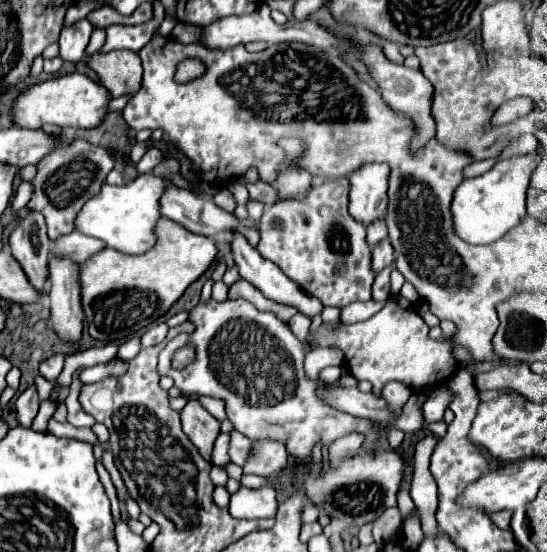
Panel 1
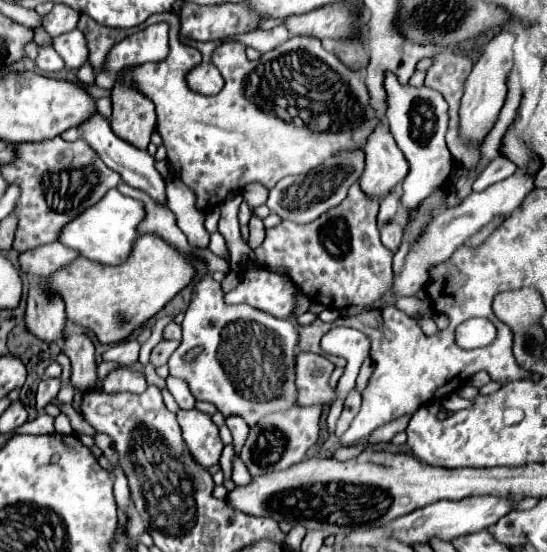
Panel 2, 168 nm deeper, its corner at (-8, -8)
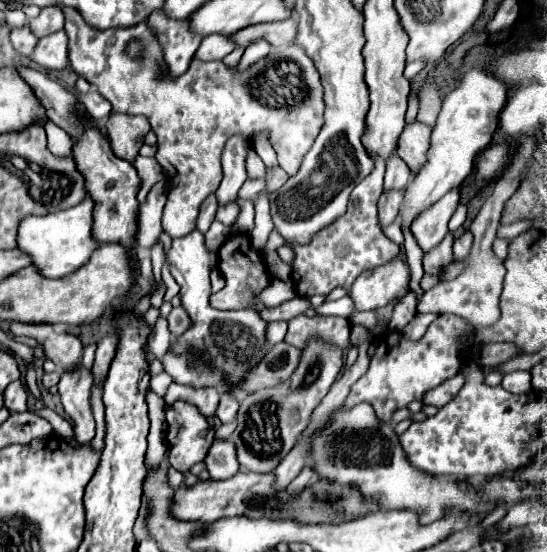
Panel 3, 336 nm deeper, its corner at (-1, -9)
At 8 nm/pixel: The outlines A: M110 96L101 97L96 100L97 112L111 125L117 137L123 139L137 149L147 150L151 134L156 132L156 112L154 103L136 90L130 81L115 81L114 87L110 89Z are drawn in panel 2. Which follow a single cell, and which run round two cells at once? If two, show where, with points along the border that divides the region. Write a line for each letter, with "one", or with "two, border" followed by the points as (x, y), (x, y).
A: two, border (110, 96), (112, 104), (110, 122)

